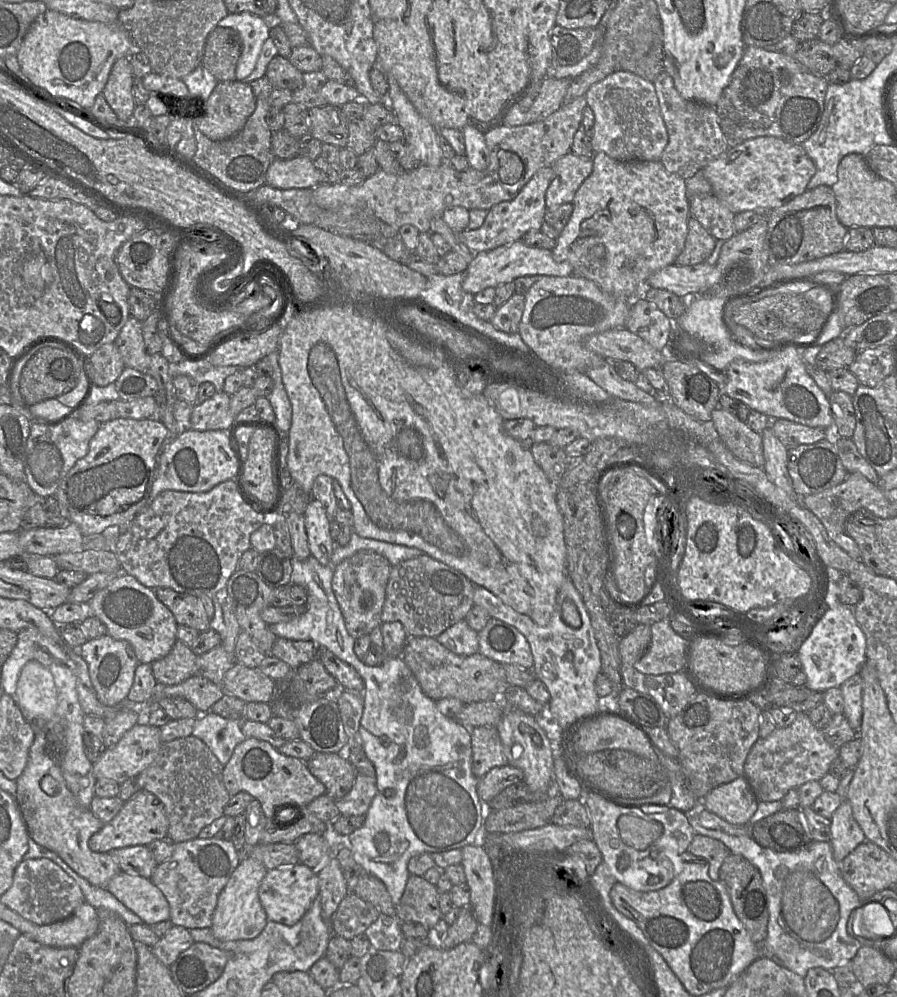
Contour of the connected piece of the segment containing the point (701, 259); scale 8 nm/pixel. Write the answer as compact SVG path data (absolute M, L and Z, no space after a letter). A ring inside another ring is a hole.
M689 217L685 246L675 263L679 266L704 263L715 246L716 239L694 217Z

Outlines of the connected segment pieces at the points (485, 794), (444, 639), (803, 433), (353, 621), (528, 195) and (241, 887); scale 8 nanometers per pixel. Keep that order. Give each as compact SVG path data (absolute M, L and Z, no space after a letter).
M511 765L494 767L478 779L477 794L483 802L488 803L502 790L521 781L524 781L521 769Z
M465 620L450 626L435 639L460 656L470 656L479 652L478 632L471 629Z
M783 418L772 419L769 427L788 450L830 437L830 431L827 428L810 427Z
M369 550L358 551L334 567L333 593L343 615L345 627L353 638L369 635L374 628L381 626L391 569L392 565L384 556Z
M551 166L539 169L512 200L492 206L479 229L466 229L458 233L458 238L471 251L478 253L522 240L527 232L540 230L547 211L546 191L553 178L554 170Z
M242 857L218 896L210 927L213 935L218 940L251 940L262 932L268 918L261 905L258 890L267 871L260 861L251 857Z

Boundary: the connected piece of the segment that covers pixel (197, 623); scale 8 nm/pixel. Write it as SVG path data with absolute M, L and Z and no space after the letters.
M158 588L156 597L174 615L179 625L185 625L200 633L210 629L210 621L198 597L176 592L170 588Z

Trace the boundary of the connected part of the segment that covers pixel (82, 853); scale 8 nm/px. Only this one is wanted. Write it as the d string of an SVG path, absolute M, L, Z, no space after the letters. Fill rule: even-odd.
M48 724L47 729L37 731L26 767L16 780L15 798L30 837L40 846L56 853L91 884L105 888L121 869L110 853L94 852L89 847L90 837L99 831L104 823L90 808L81 807L66 786L61 771L65 753L65 727L62 724Z

